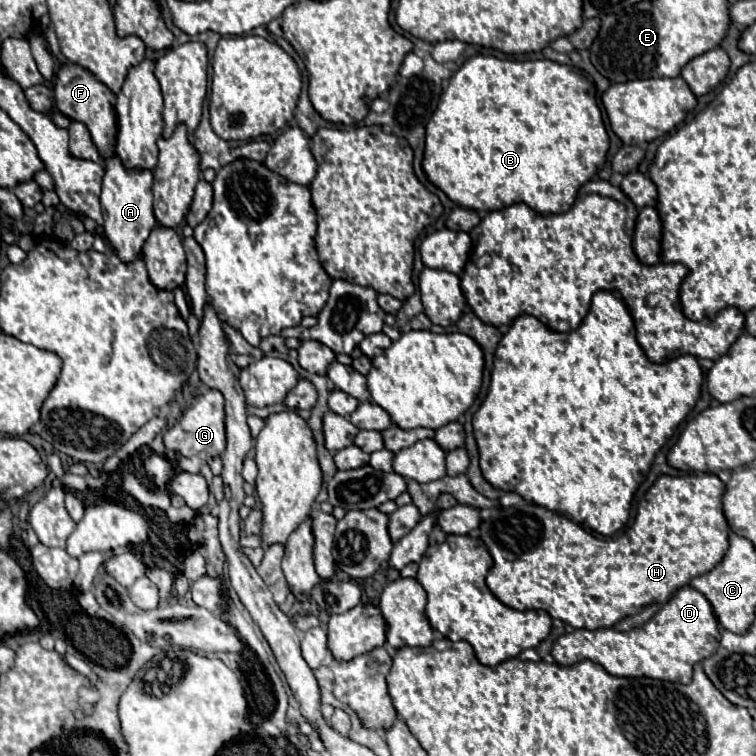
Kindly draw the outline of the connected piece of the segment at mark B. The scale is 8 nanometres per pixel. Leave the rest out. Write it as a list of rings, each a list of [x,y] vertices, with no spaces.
[[[473,56],[469,58],[449,80],[449,86],[445,88],[445,92],[439,98],[439,106],[435,110],[435,114],[431,116],[429,124],[427,124],[427,140],[425,140],[425,158],[423,158],[423,170],[427,174],[427,178],[441,188],[453,202],[477,210],[477,212],[491,212],[491,210],[503,210],[511,204],[517,202],[525,202],[527,206],[531,206],[533,210],[537,210],[539,214],[561,214],[567,212],[573,204],[575,204],[575,196],[579,192],[579,188],[589,182],[595,172],[599,168],[603,168],[605,158],[607,158],[607,150],[609,150],[609,136],[603,124],[603,116],[601,110],[597,106],[597,96],[595,96],[595,86],[591,84],[591,80],[575,70],[573,66],[567,64],[559,64],[553,60],[505,60],[505,58],[497,58],[497,56]]]

